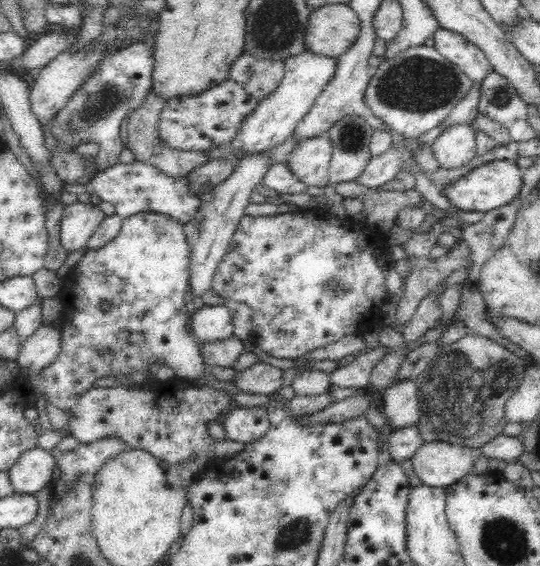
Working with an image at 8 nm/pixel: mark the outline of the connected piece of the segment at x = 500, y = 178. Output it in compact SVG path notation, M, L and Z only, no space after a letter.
M491 160L477 164L463 175L455 172L453 180L448 181L441 188L441 193L447 198L449 204L459 210L488 212L515 197L521 183L521 174L522 169L514 161Z

